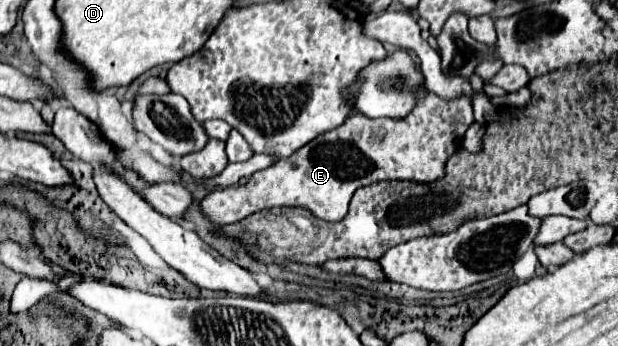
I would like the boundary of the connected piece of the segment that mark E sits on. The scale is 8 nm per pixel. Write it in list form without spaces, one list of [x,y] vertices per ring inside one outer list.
[[[425,88],[425,98],[405,118],[365,118],[363,114],[351,114],[339,128],[317,136],[289,158],[281,158],[273,166],[255,172],[245,186],[209,192],[199,206],[215,226],[239,222],[253,212],[275,206],[299,206],[321,220],[341,222],[353,192],[361,186],[381,180],[439,180],[447,158],[461,146],[459,142],[473,120],[469,98],[443,100]]]

